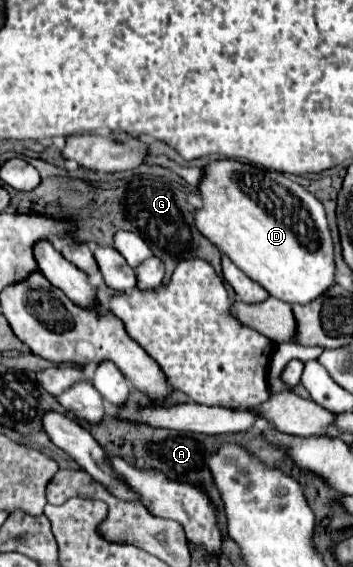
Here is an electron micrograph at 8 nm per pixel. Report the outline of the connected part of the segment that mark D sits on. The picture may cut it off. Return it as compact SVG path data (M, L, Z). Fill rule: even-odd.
M227 158L207 164L197 188L201 208L195 210L195 228L273 298L307 304L335 284L333 240L325 210L301 184L281 172Z

